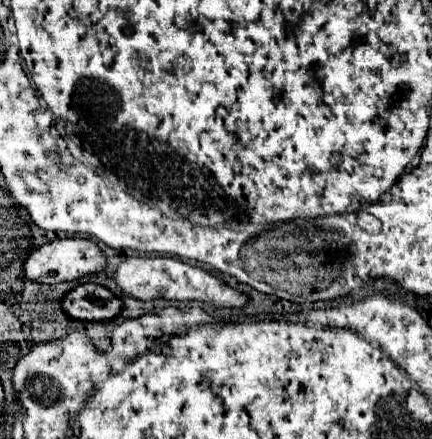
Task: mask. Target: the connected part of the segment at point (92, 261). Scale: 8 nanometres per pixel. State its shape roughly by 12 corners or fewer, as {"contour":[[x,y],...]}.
{"contour":[[56,239],[24,263],[30,281],[76,281],[106,269],[90,239]]}

